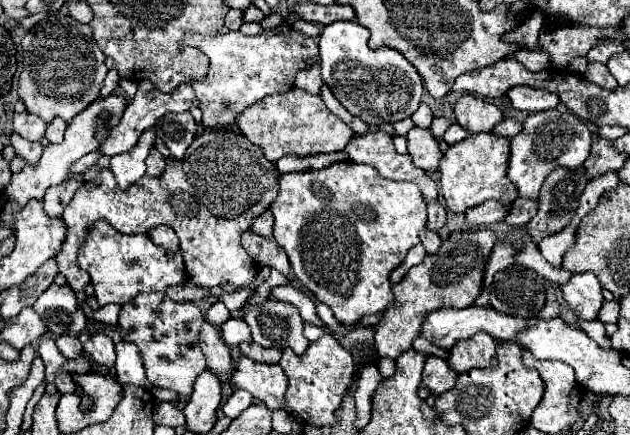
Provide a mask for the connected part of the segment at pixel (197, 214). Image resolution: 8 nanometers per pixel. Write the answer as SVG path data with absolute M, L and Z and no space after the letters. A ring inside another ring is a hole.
M226 130L202 132L188 146L182 160L168 160L168 166L166 166L162 176L158 176L158 178L144 176L128 192L122 192L118 188L110 170L104 170L96 176L96 180L84 182L76 190L72 202L66 206L66 210L62 214L62 220L66 222L68 234L66 234L66 240L60 248L60 252L56 254L58 268L66 276L70 288L74 288L76 298L80 302L84 302L86 300L84 286L90 284L90 276L86 276L78 268L76 254L78 254L78 246L84 242L84 236L88 234L88 228L96 220L106 218L122 234L140 234L140 232L148 234L150 228L154 228L158 224L166 224L166 226L174 228L174 232L180 238L180 248L184 254L186 272L190 274L190 278L196 286L212 288L212 286L220 286L220 284L228 282L228 284L234 284L236 288L246 288L252 284L252 260L246 254L246 250L242 250L242 246L240 246L240 234L252 226L254 216L268 210L268 206L276 198L278 180L280 180L280 174L278 174L276 166L262 156L262 150L258 146L250 144L250 140L246 136L236 134L236 132L226 132Z

